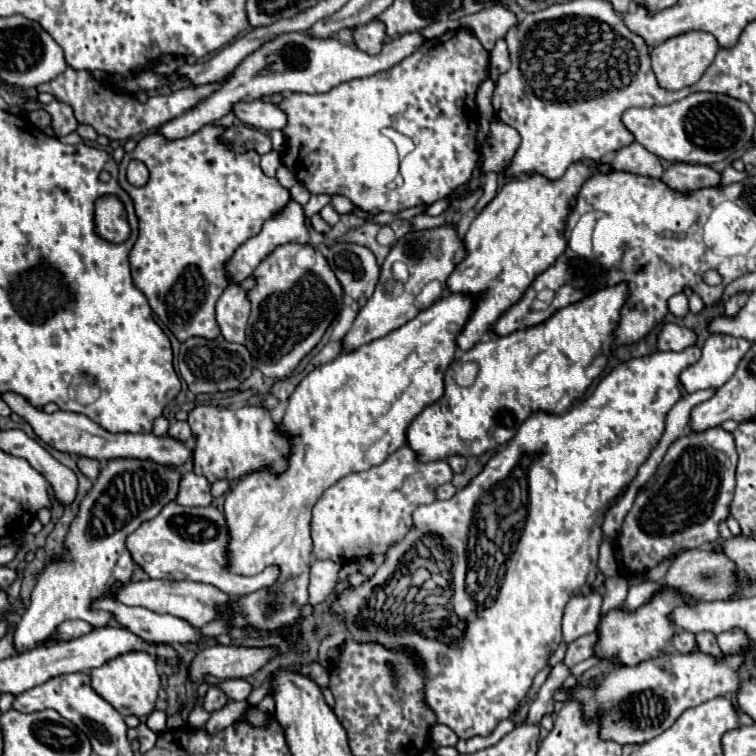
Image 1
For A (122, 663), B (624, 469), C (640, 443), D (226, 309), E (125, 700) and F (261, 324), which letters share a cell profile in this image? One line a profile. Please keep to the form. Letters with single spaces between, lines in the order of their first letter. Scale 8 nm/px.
A E
B C
D
F

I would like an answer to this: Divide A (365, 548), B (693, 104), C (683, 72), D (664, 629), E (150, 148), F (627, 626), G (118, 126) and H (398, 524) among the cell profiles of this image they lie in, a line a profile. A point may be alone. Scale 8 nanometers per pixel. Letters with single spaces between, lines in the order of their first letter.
A H
B
C
D F
E
G

